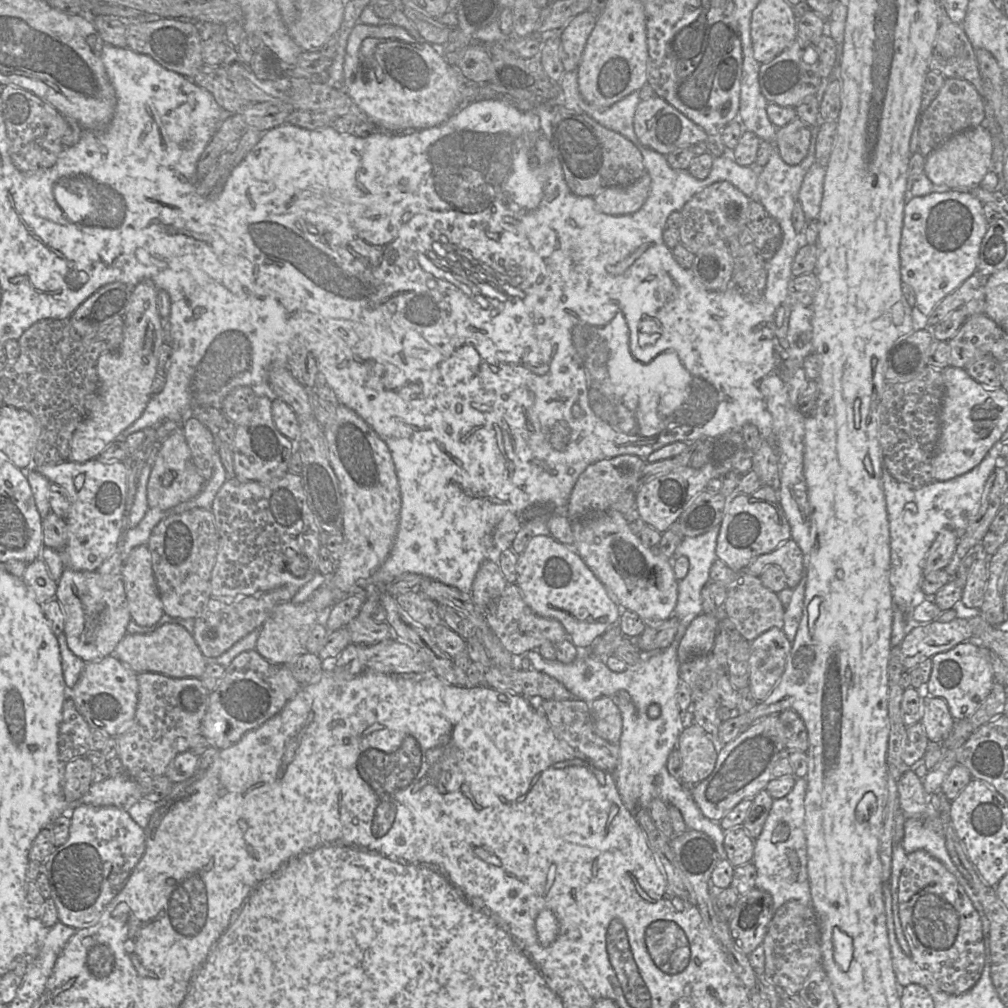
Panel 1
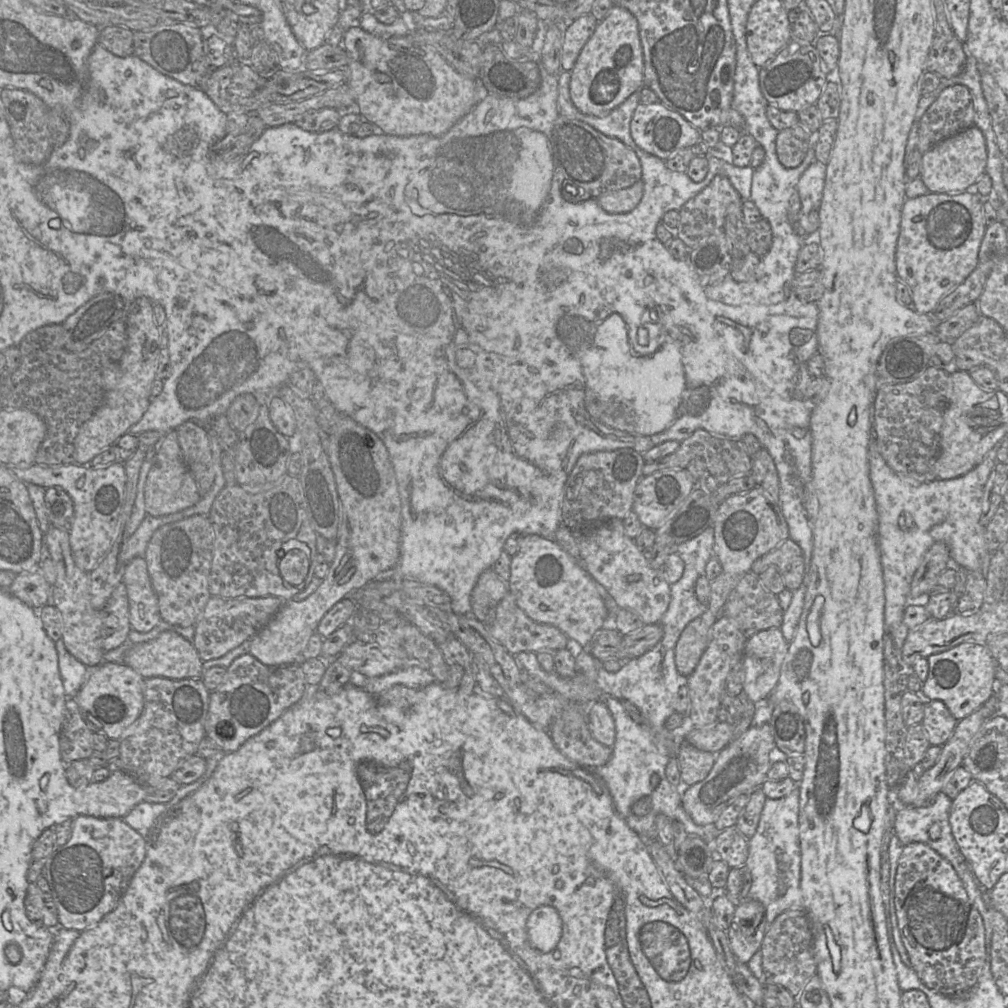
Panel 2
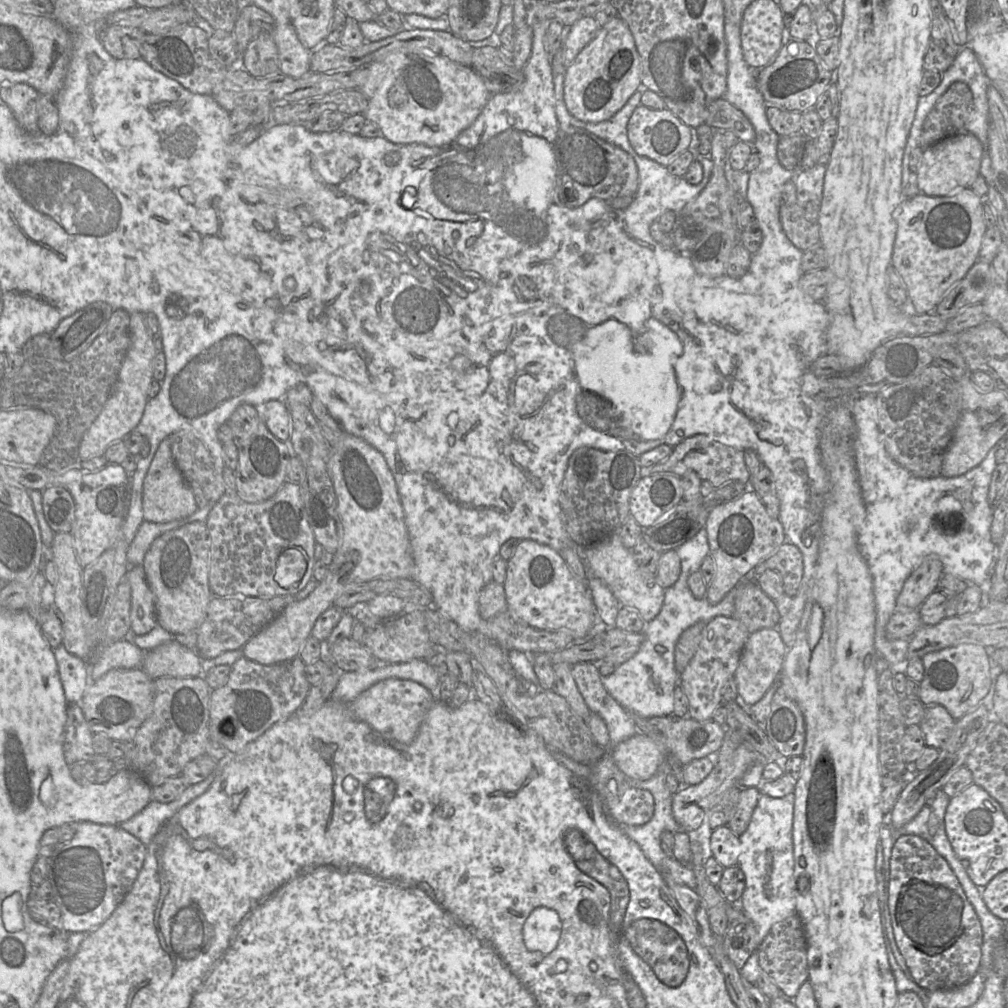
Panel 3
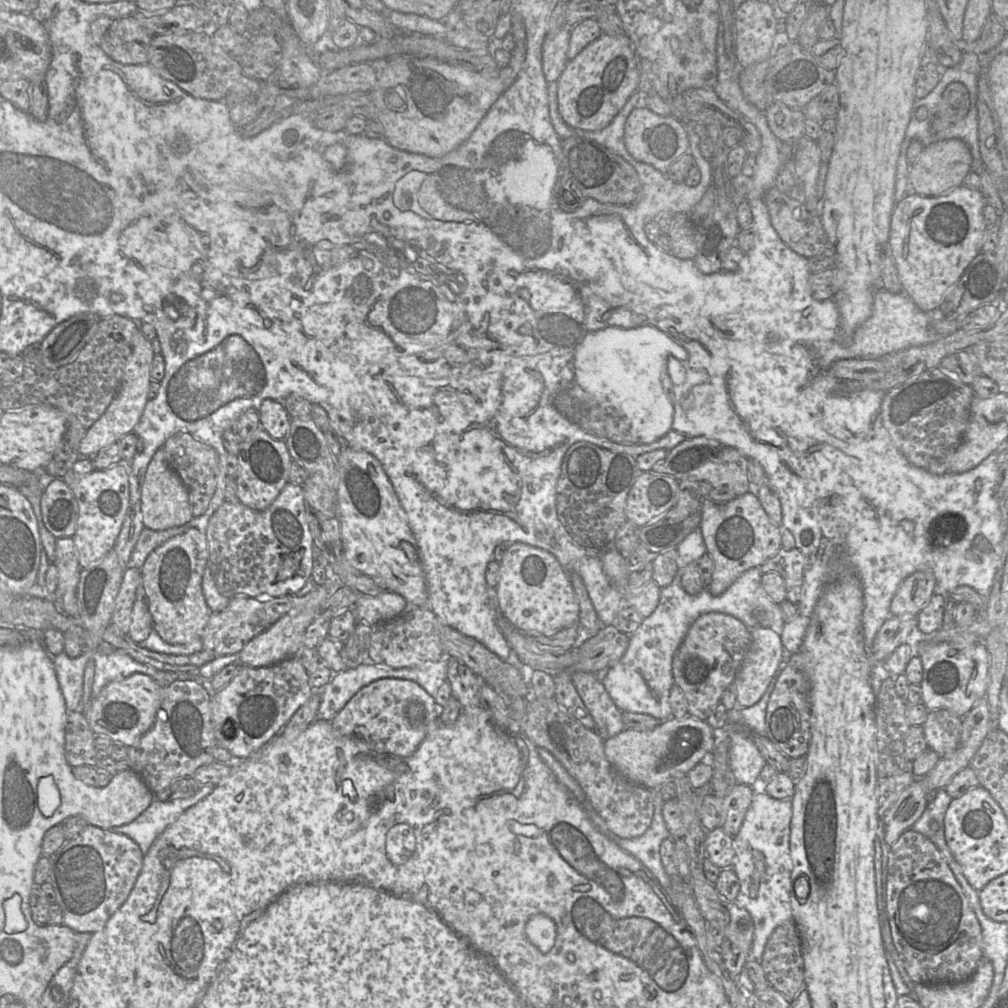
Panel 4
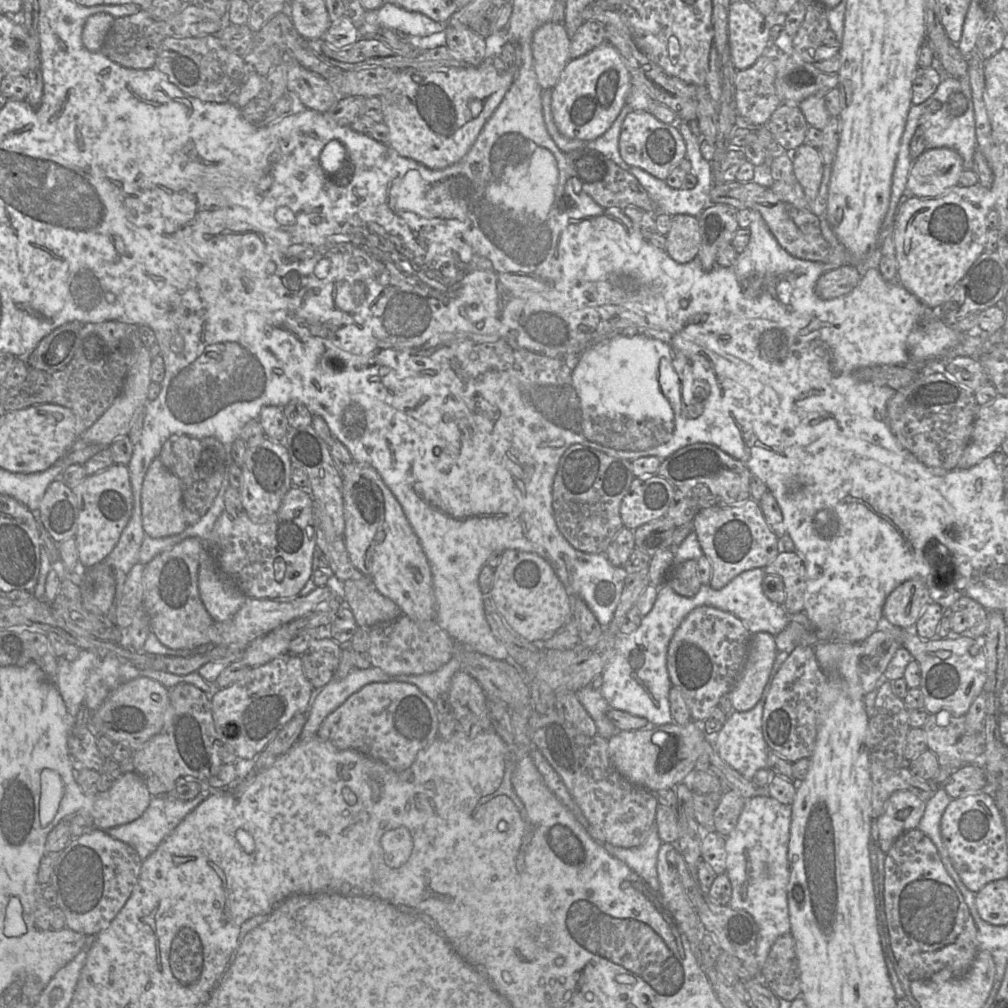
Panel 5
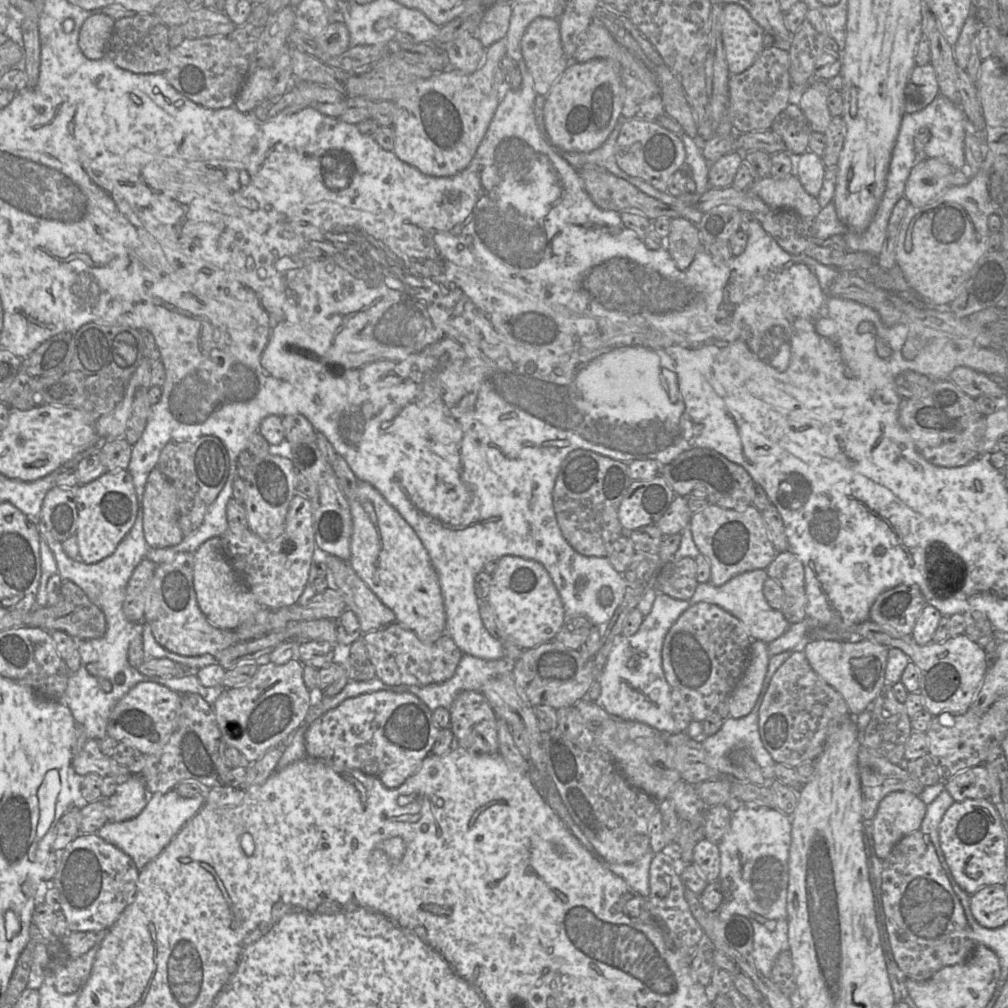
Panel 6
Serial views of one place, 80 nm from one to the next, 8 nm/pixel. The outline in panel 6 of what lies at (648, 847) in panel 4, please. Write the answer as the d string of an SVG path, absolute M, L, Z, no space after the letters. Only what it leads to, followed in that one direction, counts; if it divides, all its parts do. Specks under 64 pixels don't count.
M652 850L639 860L627 864L604 863L613 874L621 877L638 894L649 895L649 868L655 854Z

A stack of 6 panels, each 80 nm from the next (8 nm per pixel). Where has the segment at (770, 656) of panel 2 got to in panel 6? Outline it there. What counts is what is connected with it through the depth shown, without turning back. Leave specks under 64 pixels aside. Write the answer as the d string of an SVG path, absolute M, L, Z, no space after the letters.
M752 640L745 671L727 697L730 717L739 719L752 711L761 692L769 660L768 644Z

